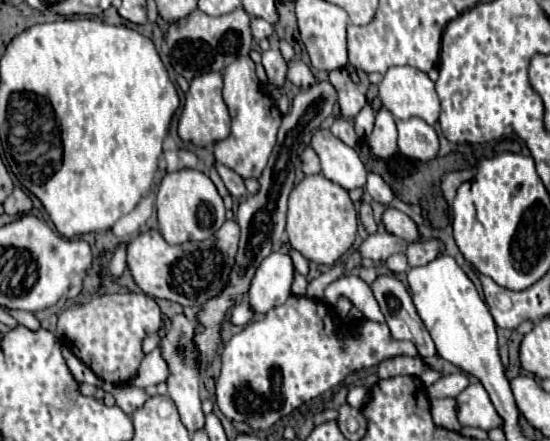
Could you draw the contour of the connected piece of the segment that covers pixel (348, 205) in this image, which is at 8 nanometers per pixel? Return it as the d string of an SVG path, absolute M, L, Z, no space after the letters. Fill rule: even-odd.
M322 174L304 176L300 184L294 186L288 198L288 220L286 234L290 246L298 250L306 260L314 264L334 266L354 244L358 230L358 214L348 192L334 182L326 180Z

